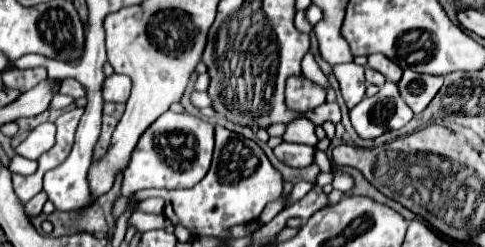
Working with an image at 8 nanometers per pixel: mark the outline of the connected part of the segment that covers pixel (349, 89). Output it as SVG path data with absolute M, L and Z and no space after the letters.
M349 62L349 64L333 66L333 72L339 80L341 94L343 94L343 100L347 104L347 108L353 108L365 96L365 74L363 74L365 68Z

